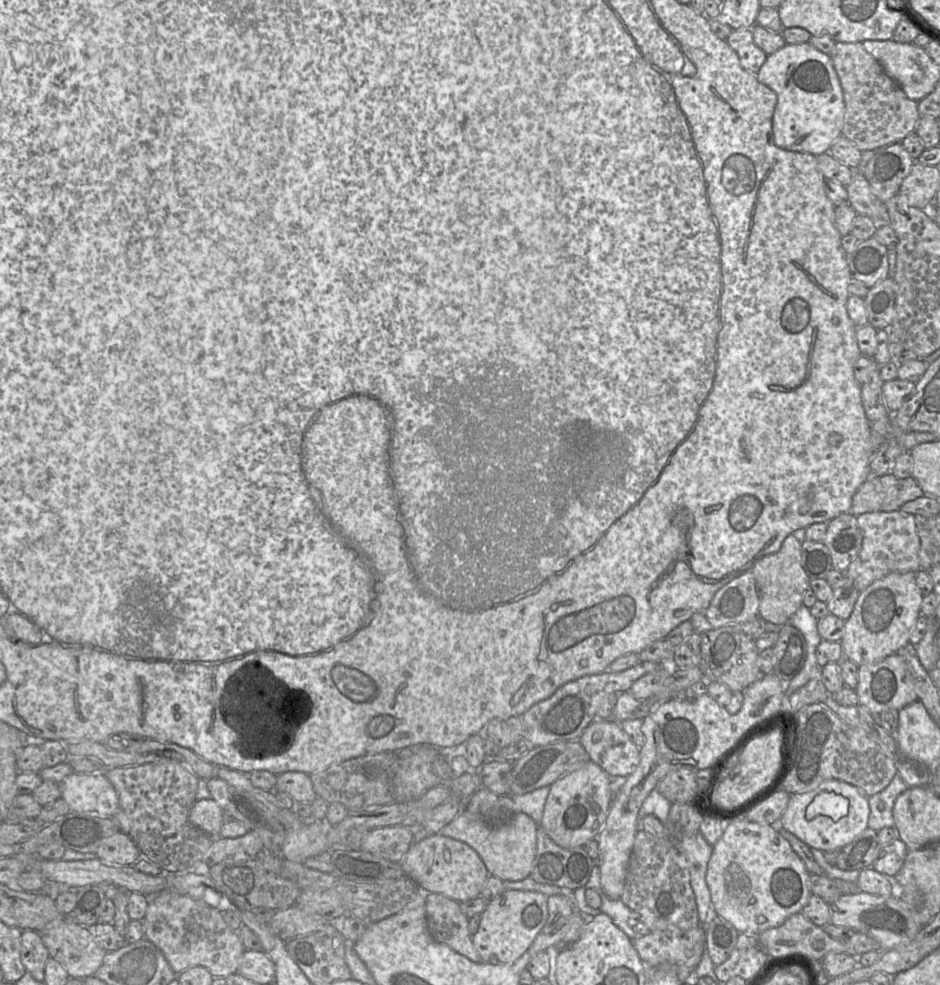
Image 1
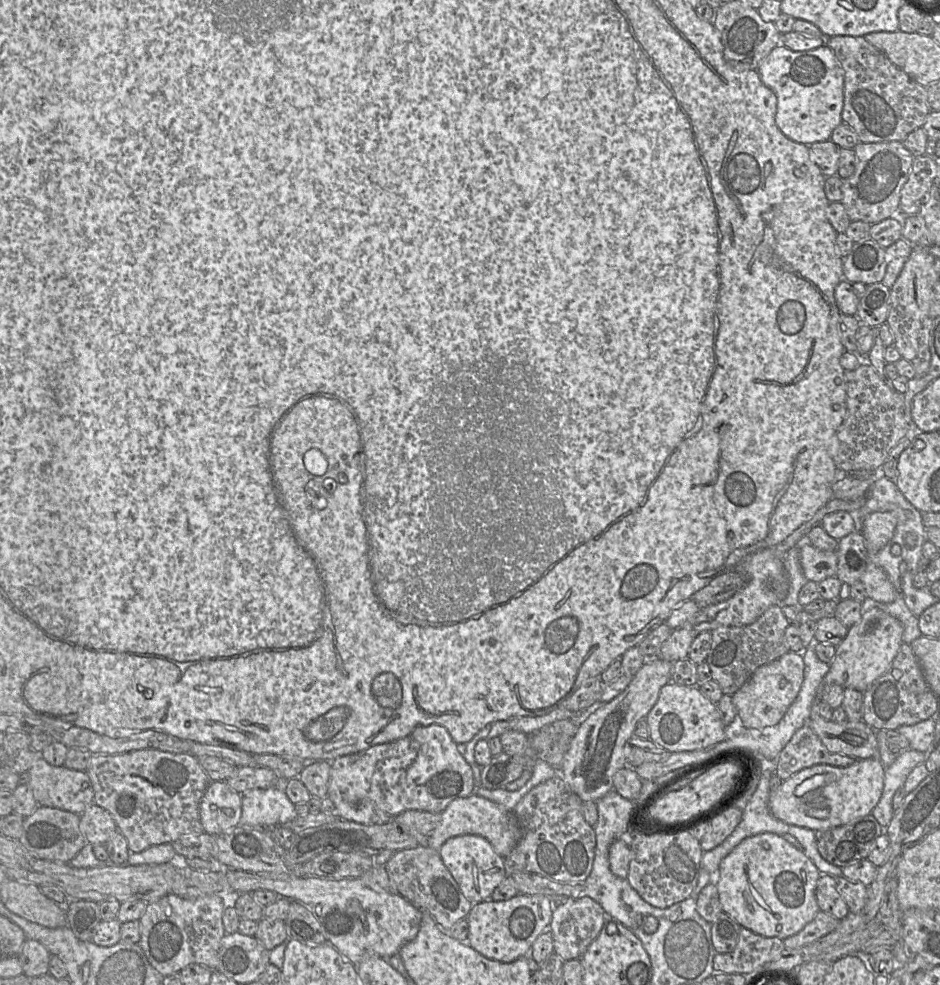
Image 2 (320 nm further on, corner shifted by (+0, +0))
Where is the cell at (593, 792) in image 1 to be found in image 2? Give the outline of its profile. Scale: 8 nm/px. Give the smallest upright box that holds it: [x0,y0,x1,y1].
[559,658,673,802]

